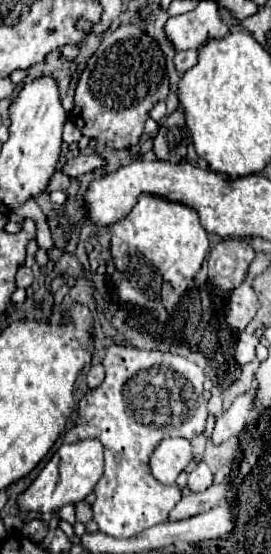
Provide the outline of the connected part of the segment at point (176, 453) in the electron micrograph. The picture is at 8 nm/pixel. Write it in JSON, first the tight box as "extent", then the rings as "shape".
{"extent":[151,438,193,484],"shape":[[[185,438],[163,440],[151,456],[151,472],[163,484],[173,484],[193,458],[193,448]]]}

